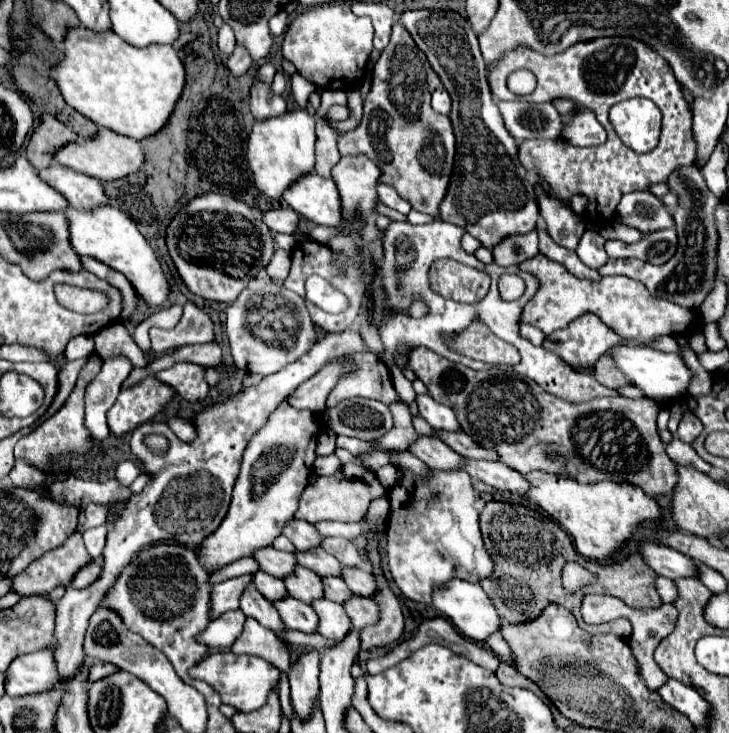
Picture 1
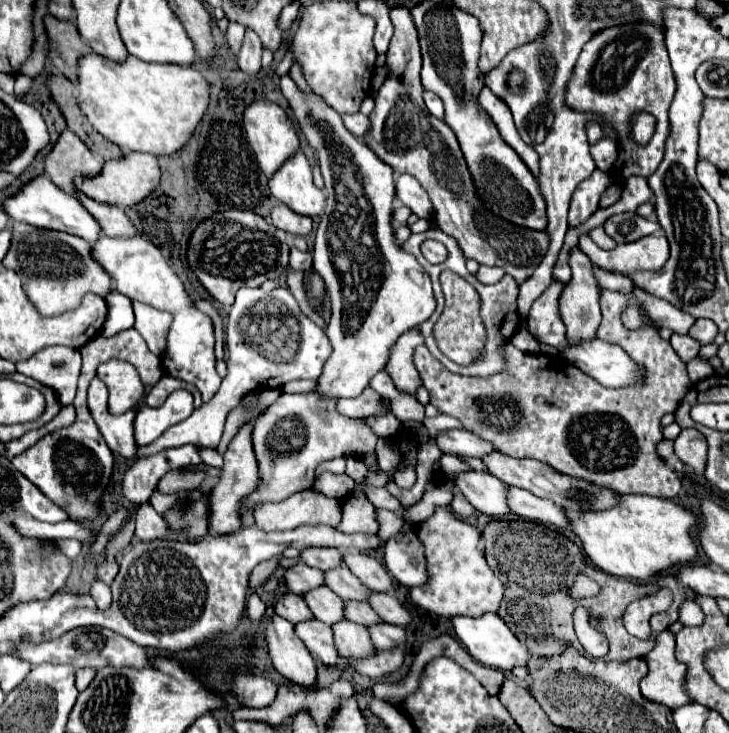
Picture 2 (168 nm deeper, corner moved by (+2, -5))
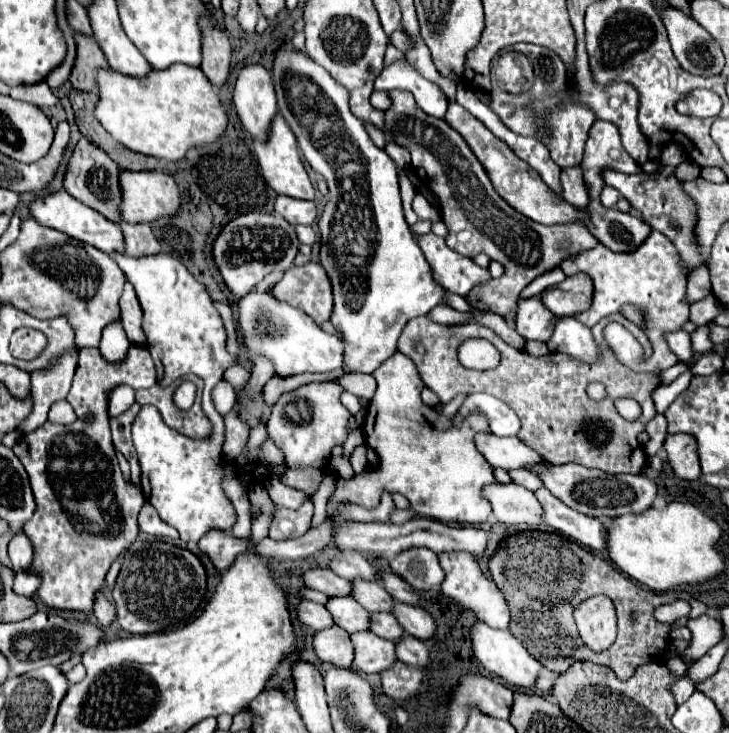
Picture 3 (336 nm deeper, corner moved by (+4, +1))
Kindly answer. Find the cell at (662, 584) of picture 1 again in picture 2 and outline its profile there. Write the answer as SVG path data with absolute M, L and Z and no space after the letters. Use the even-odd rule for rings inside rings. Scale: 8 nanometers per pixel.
M687 601L683 603L679 609L679 619L685 627L695 627L695 625L701 625L703 623L704 613L701 607L695 603L695 601Z

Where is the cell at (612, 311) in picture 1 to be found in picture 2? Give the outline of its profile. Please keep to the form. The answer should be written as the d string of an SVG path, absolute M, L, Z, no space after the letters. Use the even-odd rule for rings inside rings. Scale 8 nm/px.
M553 283L545 293L533 303L529 315L527 315L527 329L529 333L551 347L561 347L565 337L565 325L559 317L557 309L557 297L563 291L563 283Z

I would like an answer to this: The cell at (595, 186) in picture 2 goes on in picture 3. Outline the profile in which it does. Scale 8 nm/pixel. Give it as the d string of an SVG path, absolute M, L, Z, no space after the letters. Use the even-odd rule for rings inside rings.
M653 229L651 235L645 239L645 243L641 243L635 251L629 251L629 253L615 253L609 247L599 243L593 249L579 251L575 255L565 257L559 267L565 271L565 275L575 275L583 271L595 283L591 309L577 315L577 319L587 327L593 327L599 319L611 313L617 313L623 303L635 303L645 309L647 313L645 333L653 343L653 355L641 361L641 371L637 372L664 371L677 363L677 357L669 351L663 339L663 333L681 329L681 325L689 317L689 305L683 301L687 277L673 243L663 233Z

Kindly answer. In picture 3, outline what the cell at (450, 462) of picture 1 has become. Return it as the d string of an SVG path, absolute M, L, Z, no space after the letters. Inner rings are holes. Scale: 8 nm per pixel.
M489 483L483 487L483 497L491 503L493 517L507 525L525 525L537 529L541 523L541 507L533 491L515 483Z

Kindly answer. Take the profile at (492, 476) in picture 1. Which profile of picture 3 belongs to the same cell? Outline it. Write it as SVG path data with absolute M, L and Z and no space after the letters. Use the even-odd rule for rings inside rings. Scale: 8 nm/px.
M537 489L535 497L539 499L543 507L543 525L553 527L561 531L563 535L575 539L577 543L589 547L589 549L605 549L603 543L603 523L595 517L583 515L567 505L563 505L559 499L555 499L547 489Z

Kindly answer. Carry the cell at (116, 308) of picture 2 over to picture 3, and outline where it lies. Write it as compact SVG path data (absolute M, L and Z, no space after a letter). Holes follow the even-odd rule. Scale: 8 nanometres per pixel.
M121 319L111 321L111 323L103 329L103 339L101 339L101 345L99 345L101 355L103 355L107 361L121 361L121 359L125 359L125 355L127 355L127 347L129 347L129 339L127 339L127 335L125 335L123 321L121 321Z

